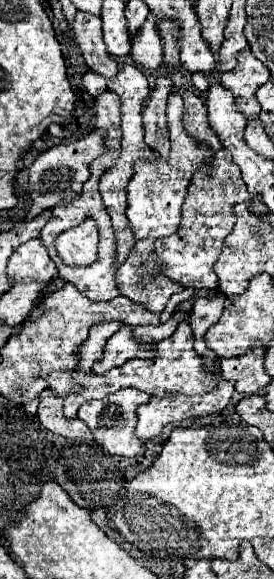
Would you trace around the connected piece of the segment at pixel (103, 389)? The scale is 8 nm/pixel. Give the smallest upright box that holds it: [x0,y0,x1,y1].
[66,321,208,419]

